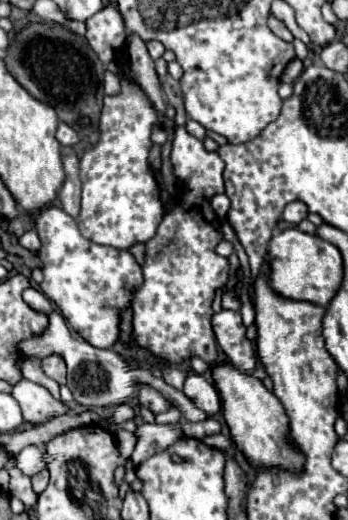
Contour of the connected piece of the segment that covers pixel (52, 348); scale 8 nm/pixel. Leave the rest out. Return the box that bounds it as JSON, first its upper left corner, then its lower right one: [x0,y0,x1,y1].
[17,310,207,422]

